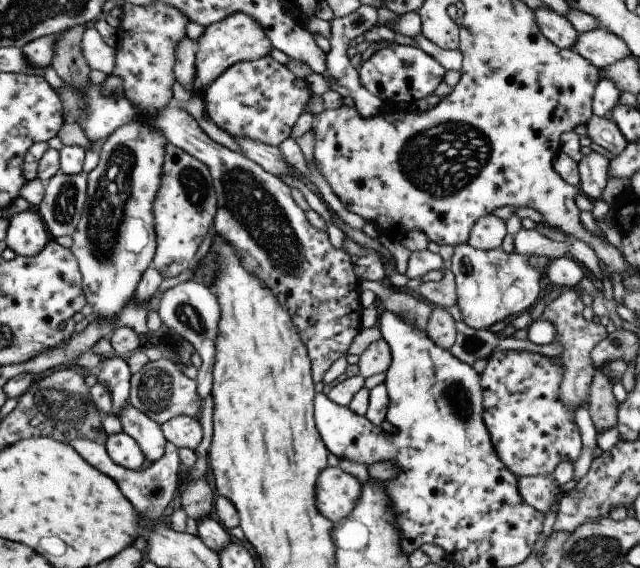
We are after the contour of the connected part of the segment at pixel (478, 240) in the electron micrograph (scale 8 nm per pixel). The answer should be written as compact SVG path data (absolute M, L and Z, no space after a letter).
M490 214L475 223L467 244L479 250L493 250L501 247L505 235L506 221Z

